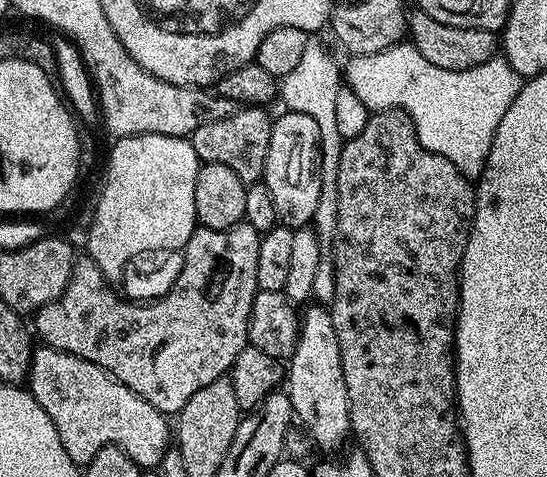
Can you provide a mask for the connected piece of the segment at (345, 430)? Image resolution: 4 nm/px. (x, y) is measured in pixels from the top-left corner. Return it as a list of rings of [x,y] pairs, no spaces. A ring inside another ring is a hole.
[[[312,303],[303,310],[300,338],[296,340],[296,349],[286,365],[286,392],[293,414],[304,420],[318,448],[336,449],[347,437],[349,440],[348,396],[342,375],[342,355],[338,351],[334,319],[323,304]]]

